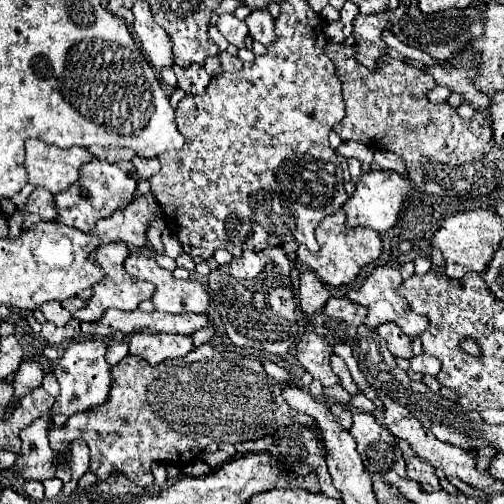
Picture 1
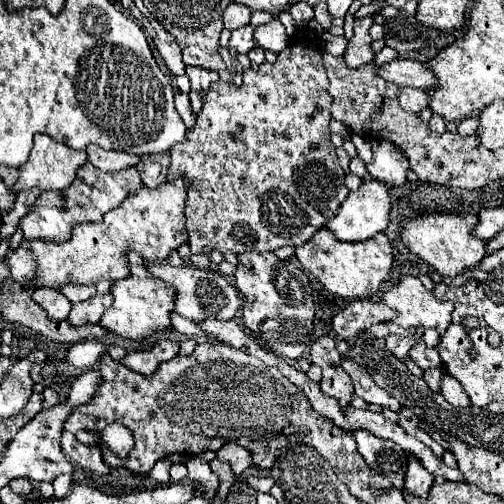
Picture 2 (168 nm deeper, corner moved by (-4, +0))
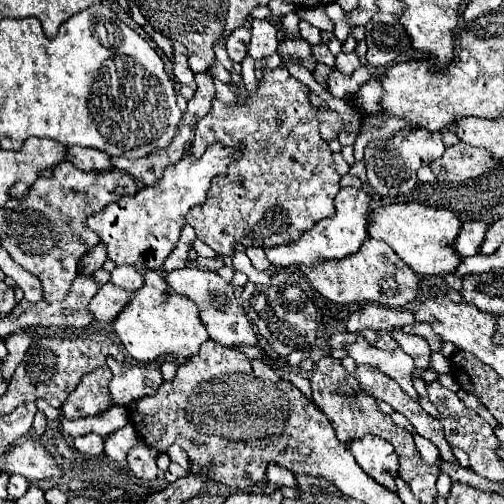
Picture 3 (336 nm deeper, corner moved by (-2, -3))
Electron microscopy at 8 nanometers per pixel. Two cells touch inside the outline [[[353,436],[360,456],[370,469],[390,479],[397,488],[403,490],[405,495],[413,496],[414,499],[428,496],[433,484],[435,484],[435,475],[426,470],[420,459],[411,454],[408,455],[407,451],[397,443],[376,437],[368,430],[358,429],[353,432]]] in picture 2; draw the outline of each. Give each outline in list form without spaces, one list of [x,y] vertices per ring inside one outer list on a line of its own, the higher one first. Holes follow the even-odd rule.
[[[365,429],[353,432],[356,448],[370,469],[390,479],[403,490],[408,462],[407,451],[393,441],[376,437]]]
[[[409,454],[404,478],[403,492],[414,499],[426,497],[435,484],[435,475],[429,473],[420,459]]]

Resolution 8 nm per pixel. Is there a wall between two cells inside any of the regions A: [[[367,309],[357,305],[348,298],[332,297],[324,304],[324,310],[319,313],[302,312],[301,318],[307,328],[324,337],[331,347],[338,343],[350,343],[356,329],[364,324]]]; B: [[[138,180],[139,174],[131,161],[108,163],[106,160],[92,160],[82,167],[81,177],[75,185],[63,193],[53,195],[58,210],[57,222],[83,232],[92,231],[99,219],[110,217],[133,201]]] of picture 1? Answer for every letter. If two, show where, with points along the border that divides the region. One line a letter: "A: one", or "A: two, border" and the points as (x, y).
A: one
B: one

